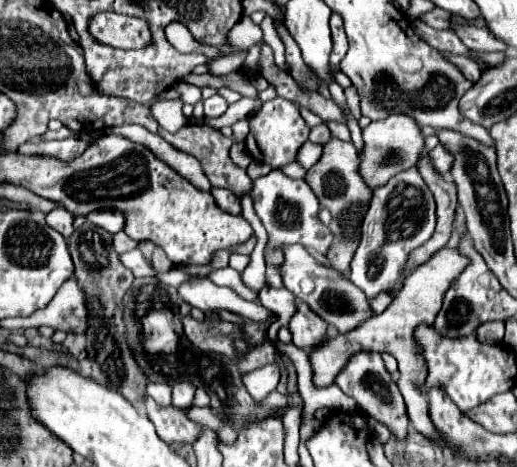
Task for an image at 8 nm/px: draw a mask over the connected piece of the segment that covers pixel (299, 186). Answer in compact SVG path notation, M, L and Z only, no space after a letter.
M271 171L265 177L255 179L251 199L255 205L255 213L267 229L269 241L265 247L265 263L267 263L267 285L273 289L283 289L281 281L281 265L283 265L283 247L299 243L307 251L317 257L325 257L329 245L333 243L333 231L321 223L319 219L319 201L315 193L309 189L305 179L291 179L283 171Z

